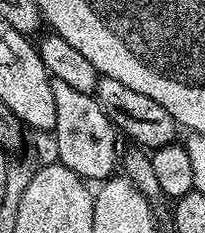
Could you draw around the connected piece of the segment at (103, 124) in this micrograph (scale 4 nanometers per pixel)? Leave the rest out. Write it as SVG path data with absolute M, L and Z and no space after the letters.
M52 79L53 103L57 106L57 122L53 133L57 142L58 163L76 172L88 182L102 182L121 164L121 133L108 118L92 94L81 94L66 82Z

